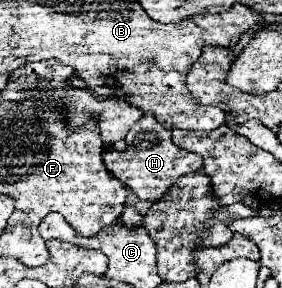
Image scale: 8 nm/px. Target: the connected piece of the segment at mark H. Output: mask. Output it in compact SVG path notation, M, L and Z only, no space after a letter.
M146 112L130 130L128 130L128 144L126 150L116 152L102 152L102 162L106 164L106 168L120 180L124 182L138 198L142 200L162 200L168 194L168 188L184 174L190 172L198 172L202 168L202 156L198 156L196 152L186 152L178 146L174 146L172 136L170 136L170 128L166 128L164 124L160 124L154 114Z

